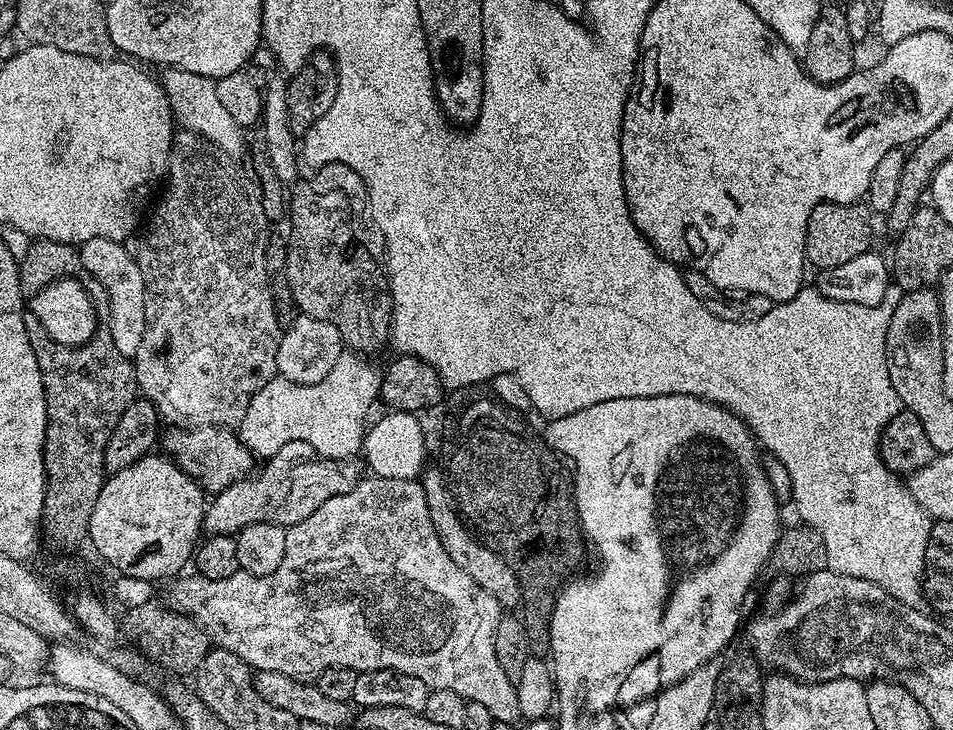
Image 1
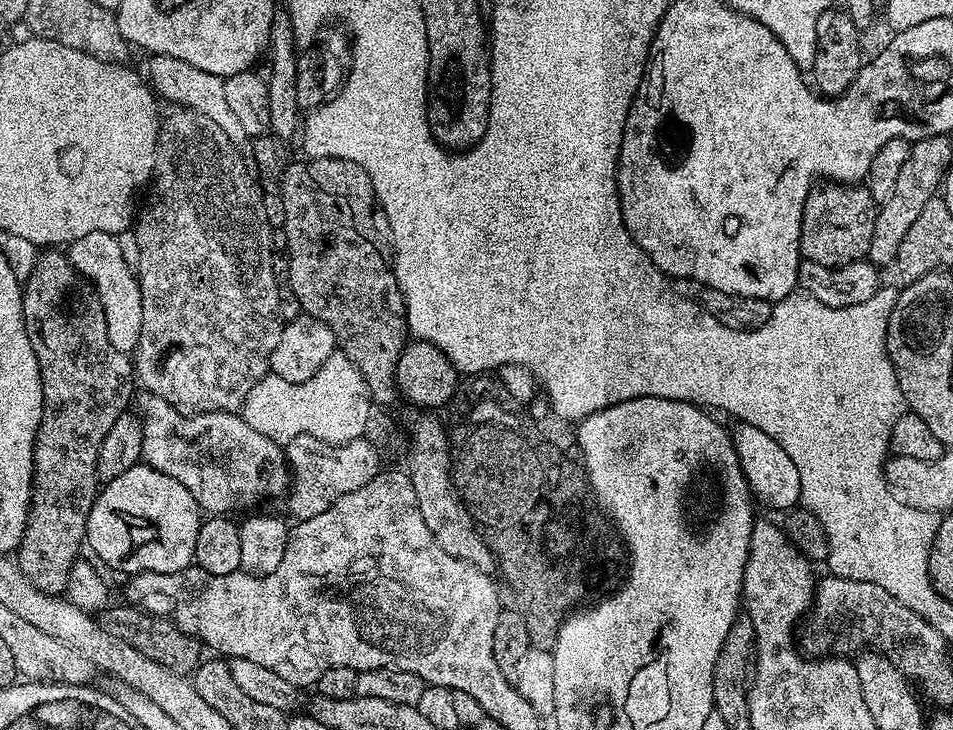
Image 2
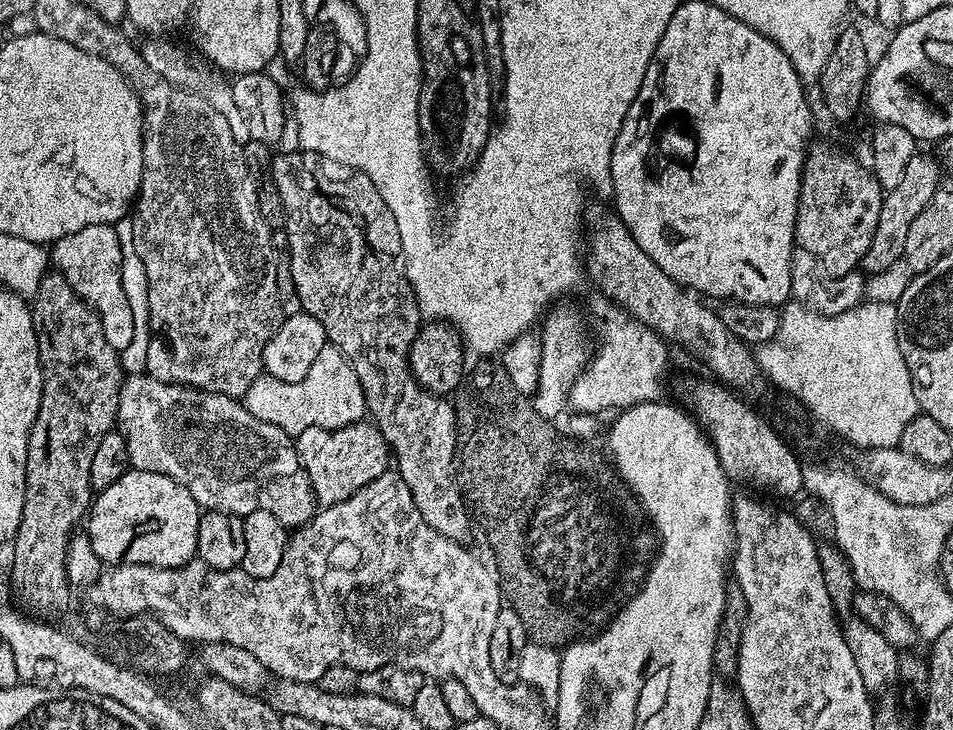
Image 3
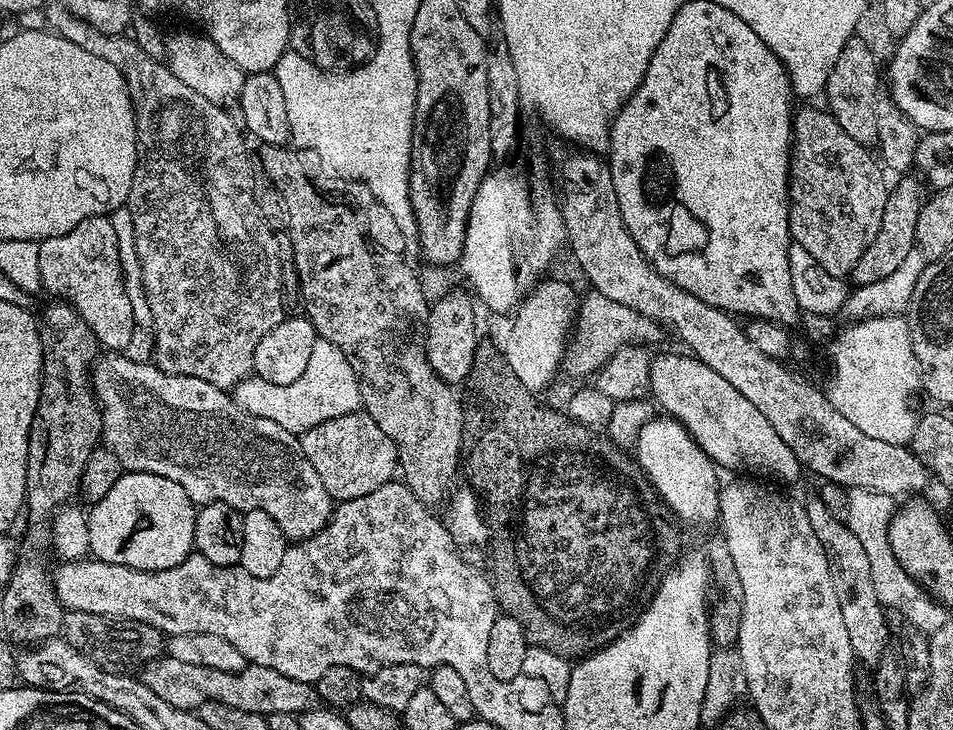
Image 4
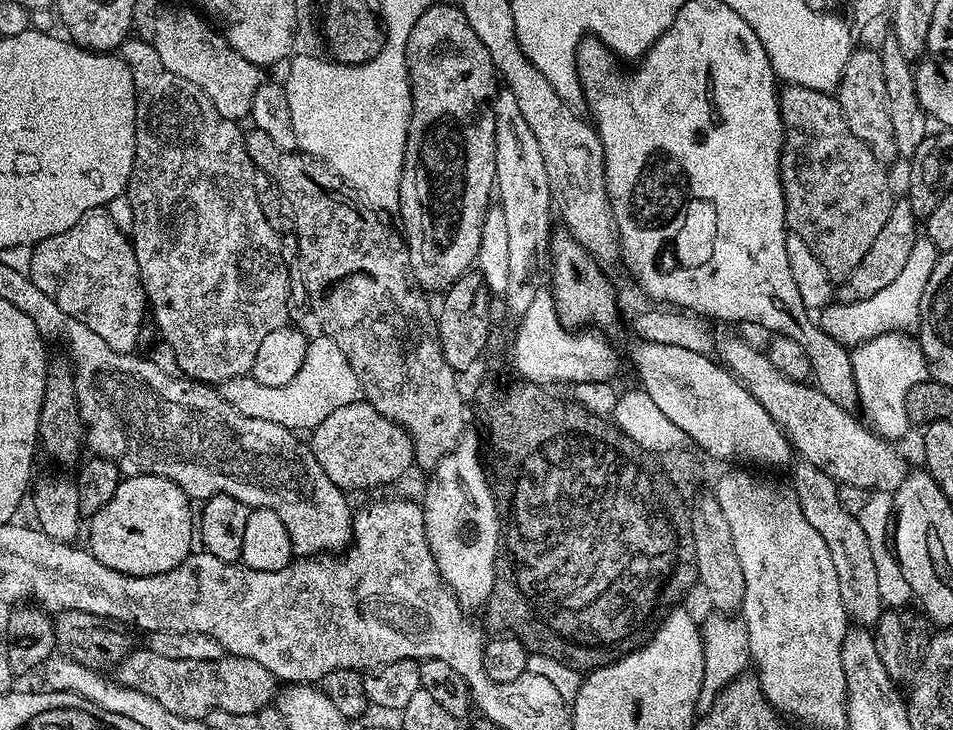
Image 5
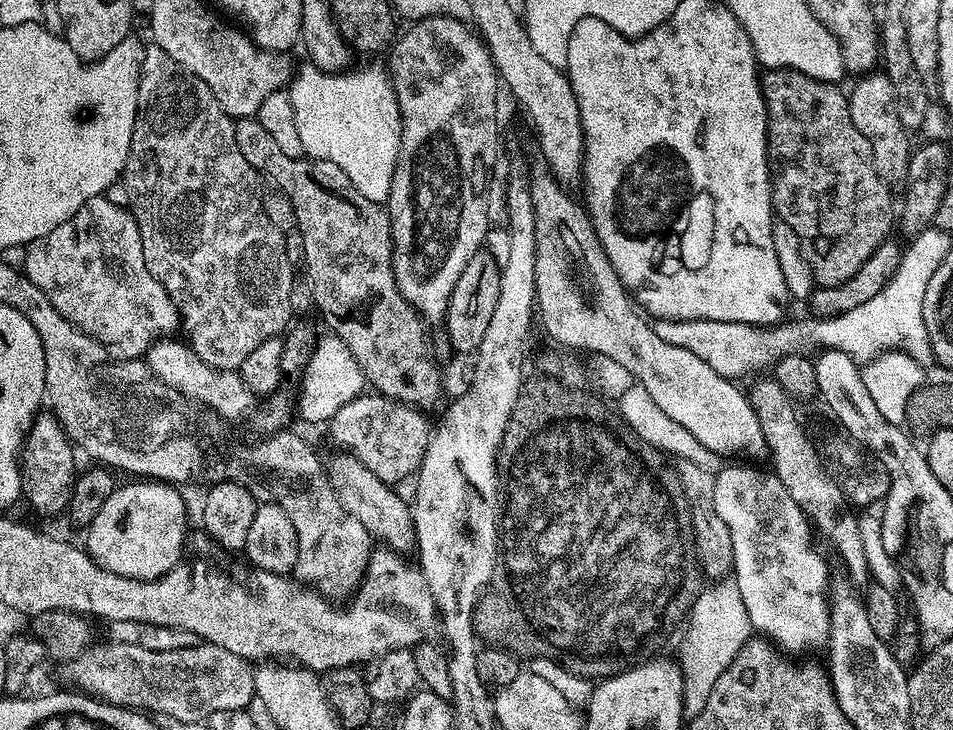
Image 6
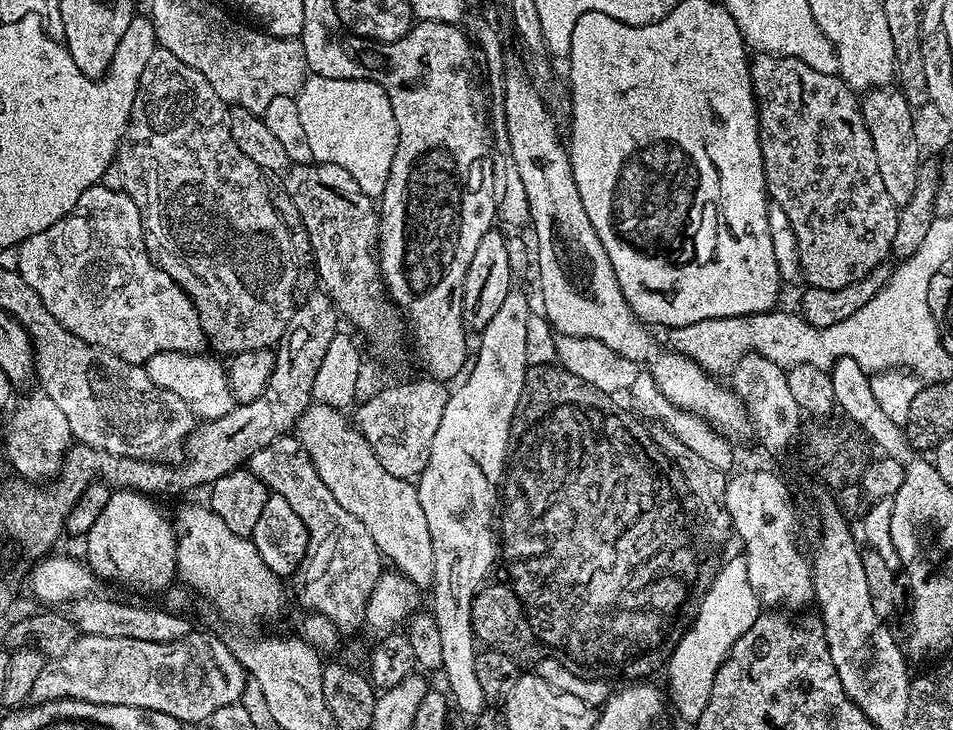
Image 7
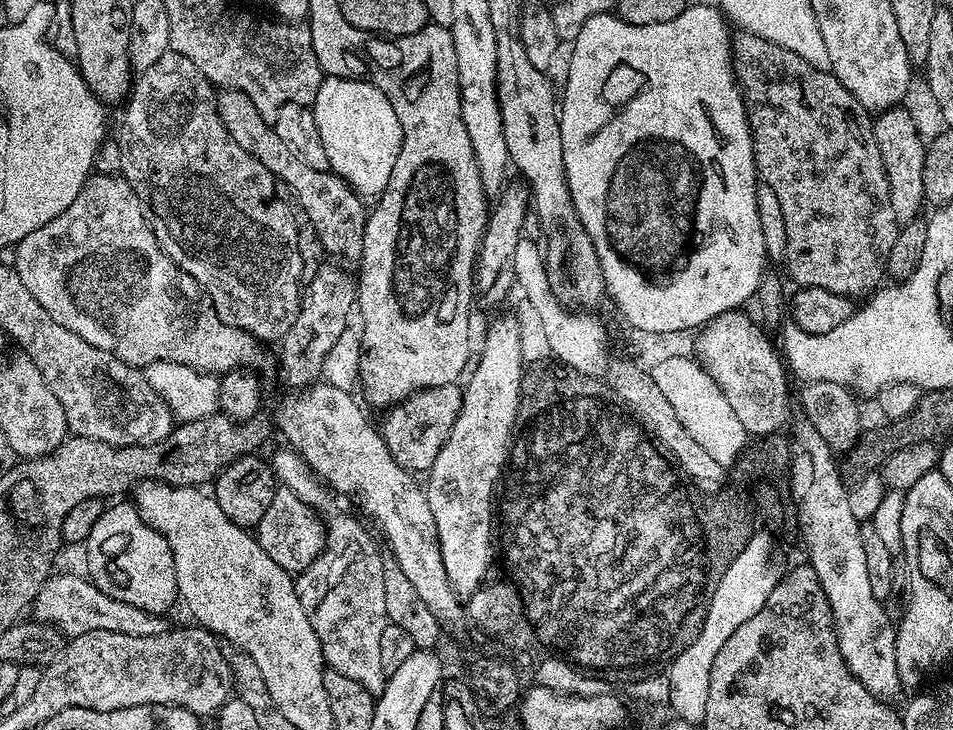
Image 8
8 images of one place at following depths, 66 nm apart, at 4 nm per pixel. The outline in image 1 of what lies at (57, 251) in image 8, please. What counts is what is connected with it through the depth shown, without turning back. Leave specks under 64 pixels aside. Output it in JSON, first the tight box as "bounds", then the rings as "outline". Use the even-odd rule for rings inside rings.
{"bounds":[79,238,146,358],"outline":[[[90,238],[86,243],[79,245],[80,261],[82,266],[102,286],[106,286],[106,294],[110,298],[110,314],[112,315],[106,323],[110,326],[110,334],[114,338],[114,346],[118,354],[134,358],[138,354],[138,346],[142,346],[142,334],[146,334],[146,286],[142,278],[140,264],[131,251],[124,249],[125,245],[119,240],[110,238]]]}

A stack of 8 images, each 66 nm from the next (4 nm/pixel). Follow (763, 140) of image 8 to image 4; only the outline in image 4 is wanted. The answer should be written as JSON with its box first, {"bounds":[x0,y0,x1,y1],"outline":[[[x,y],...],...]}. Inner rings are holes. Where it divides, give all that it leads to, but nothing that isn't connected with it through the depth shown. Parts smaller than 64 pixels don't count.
{"bounds":[788,107,890,278],"outline":[[[823,107],[820,108],[804,108],[801,112],[799,109],[792,117],[792,150],[788,161],[788,235],[794,243],[810,253],[814,261],[822,266],[822,270],[826,270],[826,274],[844,278],[854,270],[854,264],[858,262],[858,258],[866,254],[866,246],[870,246],[870,242],[874,242],[874,237],[878,235],[878,226],[882,226],[882,210],[886,210],[886,198],[890,184],[889,181],[884,181],[886,172],[878,163],[877,157],[873,153],[871,156],[868,153],[871,151],[865,145],[854,142],[854,138],[850,138],[850,134],[846,134],[846,130],[838,126],[831,112]]]}

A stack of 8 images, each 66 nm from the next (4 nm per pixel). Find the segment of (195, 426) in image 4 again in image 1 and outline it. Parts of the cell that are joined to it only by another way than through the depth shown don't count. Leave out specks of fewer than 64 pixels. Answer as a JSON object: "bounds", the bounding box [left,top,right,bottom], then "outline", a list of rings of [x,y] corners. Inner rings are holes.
{"bounds":[162,426,254,494],"outline":[[[202,426],[201,428],[183,429],[173,427],[165,436],[163,433],[162,448],[171,459],[176,461],[177,466],[184,473],[192,477],[208,494],[226,490],[226,486],[246,478],[254,468],[252,453],[248,451],[232,428]]]}

